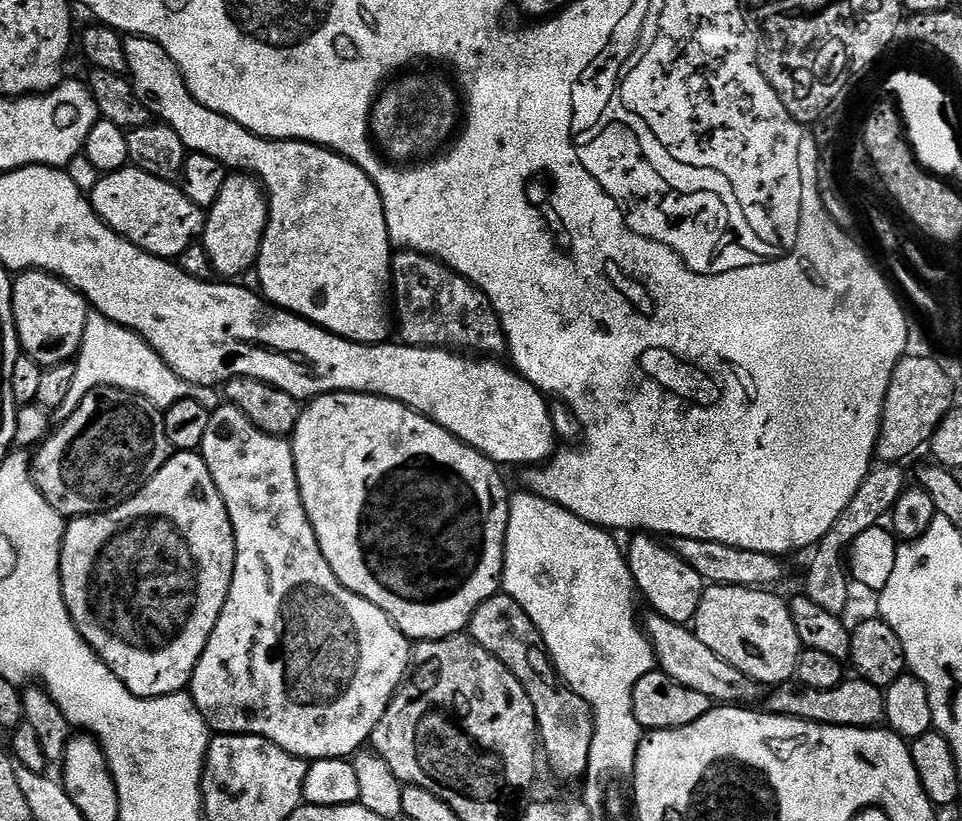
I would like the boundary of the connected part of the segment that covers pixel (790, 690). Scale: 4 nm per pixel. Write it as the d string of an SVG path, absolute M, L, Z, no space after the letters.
M845 678L834 690L814 690L796 682L777 684L768 696L767 711L774 716L793 716L811 724L829 724L843 728L875 728L884 720L884 692L859 678Z

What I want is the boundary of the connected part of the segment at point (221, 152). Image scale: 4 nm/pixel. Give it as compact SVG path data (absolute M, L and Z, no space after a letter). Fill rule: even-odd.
M124 36L124 49L126 50L126 62L128 63L127 75L130 77L132 88L138 94L138 102L150 110L150 114L159 123L169 124L182 138L185 149L188 152L201 152L218 162L222 162L229 170L243 170L245 173L257 177L268 197L268 225L262 238L260 247L260 259L258 261L258 271L260 274L260 289L265 297L277 308L284 308L302 319L308 320L311 324L317 324L320 328L325 328L327 332L332 332L335 336L341 336L343 340L350 340L353 344L383 344L389 339L388 331L394 328L394 312L390 307L390 289L392 287L392 258L394 255L394 245L388 237L388 227L386 226L386 214L382 206L382 198L374 186L374 182L354 162L350 162L345 156L340 156L337 152L332 152L328 148L321 148L319 144L310 144L307 140L267 140L264 136L256 136L250 130L246 130L238 122L202 106L190 94L174 58L162 50L158 42L154 42L145 36Z

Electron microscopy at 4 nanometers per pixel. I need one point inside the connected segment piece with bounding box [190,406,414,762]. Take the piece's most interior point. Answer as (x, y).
(296, 657)

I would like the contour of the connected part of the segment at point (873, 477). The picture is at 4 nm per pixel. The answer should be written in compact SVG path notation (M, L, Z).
M899 463L873 467L862 486L858 486L858 494L854 494L846 510L838 514L838 522L834 522L834 526L830 526L830 530L821 538L819 544L815 545L803 591L815 604L822 606L822 610L837 614L844 614L847 610L850 576L846 571L846 553L851 548L854 538L858 538L858 534L877 527L881 523L880 516L887 517L894 502L898 502L906 487L904 472L900 468L903 467Z

